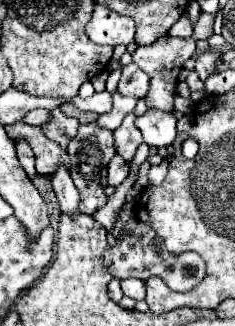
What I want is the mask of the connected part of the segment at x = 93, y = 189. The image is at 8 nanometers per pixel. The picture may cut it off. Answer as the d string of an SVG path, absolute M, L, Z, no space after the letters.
M96 122L84 124L78 128L76 140L72 140L68 144L68 154L72 160L72 180L76 184L76 188L80 190L80 212L82 214L94 214L96 210L100 210L106 204L106 194L104 194L104 176L106 176L106 166L108 160L116 154L114 150L114 136L112 130L108 128L100 128Z

